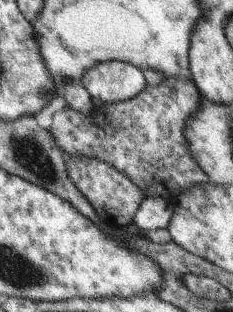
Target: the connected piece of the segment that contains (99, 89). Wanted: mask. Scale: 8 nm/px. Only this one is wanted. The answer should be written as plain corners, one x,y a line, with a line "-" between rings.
116,61
97,64
84,73
81,82
91,96
105,103
121,103
133,99
147,87
139,68

